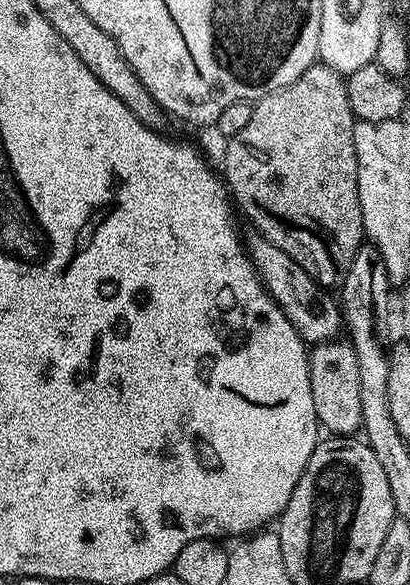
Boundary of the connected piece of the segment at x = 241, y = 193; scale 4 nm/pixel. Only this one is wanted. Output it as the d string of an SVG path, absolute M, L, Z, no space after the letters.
M317 61L298 81L255 100L249 123L227 140L228 148L224 151L222 178L235 206L244 210L255 230L278 245L282 253L290 253L325 289L336 289L343 283L364 239L358 201L358 161L354 153L356 125L350 97L346 97L345 76Z

